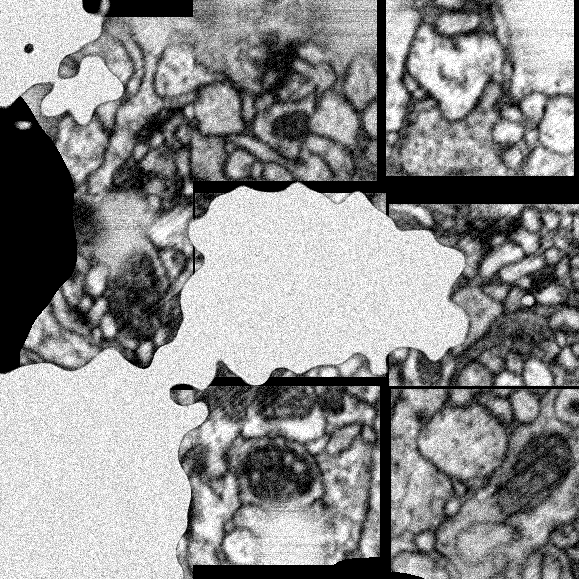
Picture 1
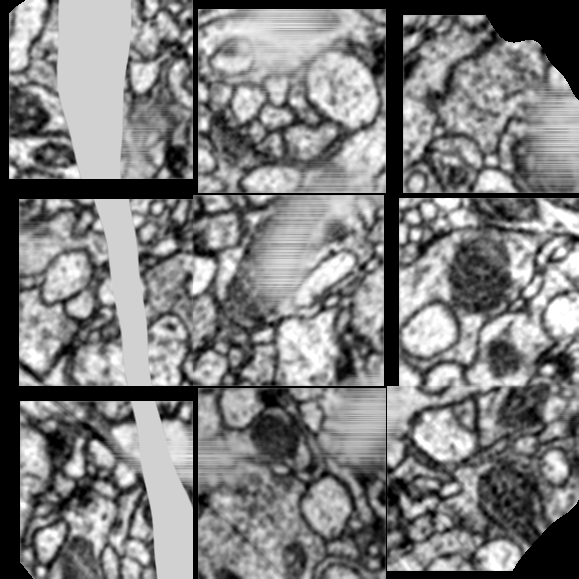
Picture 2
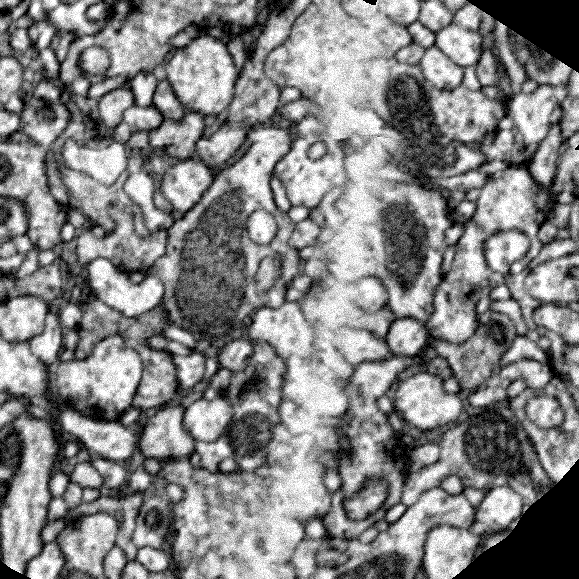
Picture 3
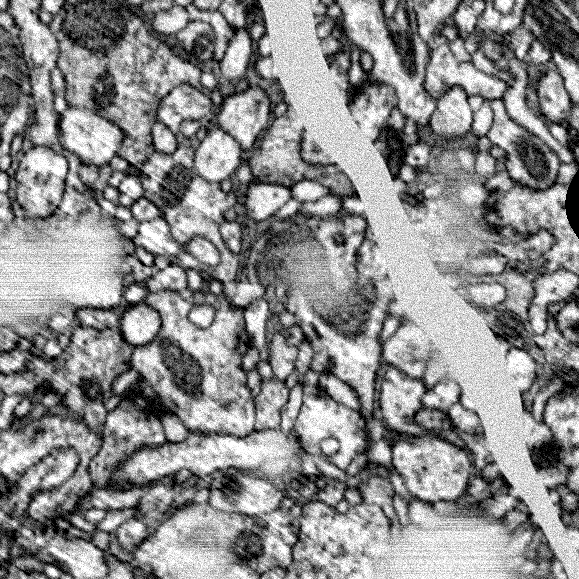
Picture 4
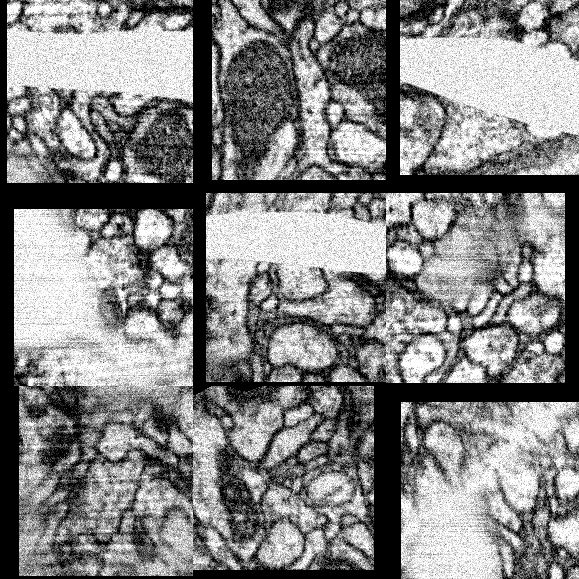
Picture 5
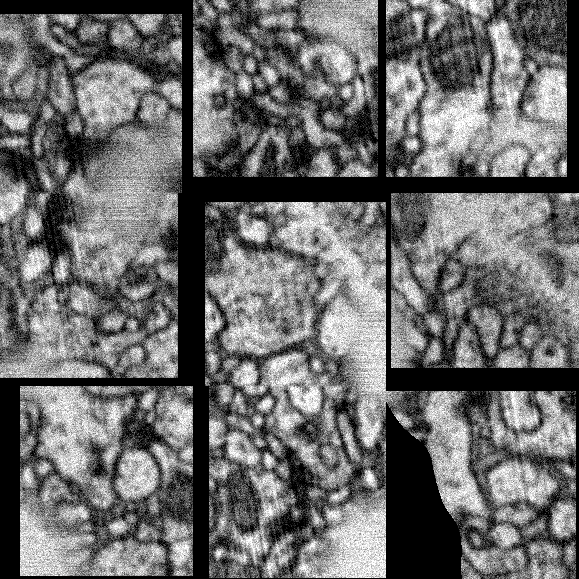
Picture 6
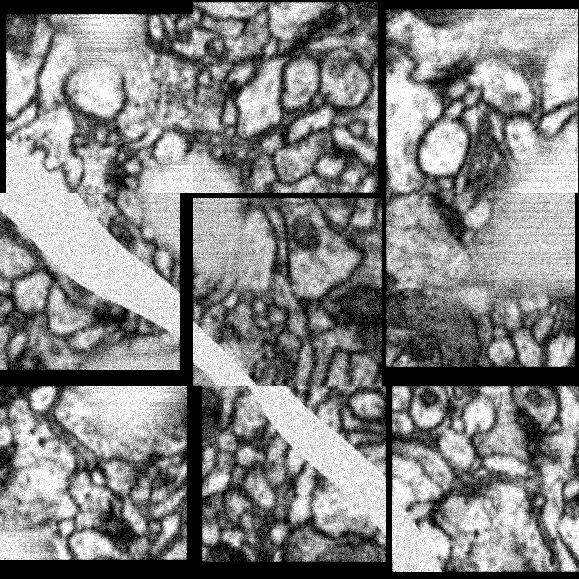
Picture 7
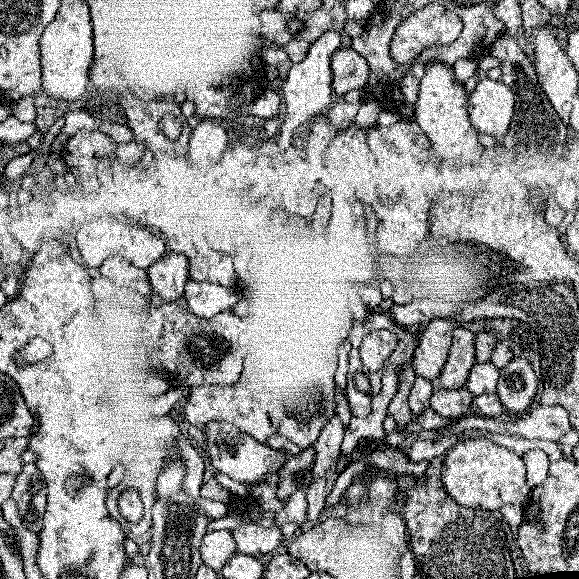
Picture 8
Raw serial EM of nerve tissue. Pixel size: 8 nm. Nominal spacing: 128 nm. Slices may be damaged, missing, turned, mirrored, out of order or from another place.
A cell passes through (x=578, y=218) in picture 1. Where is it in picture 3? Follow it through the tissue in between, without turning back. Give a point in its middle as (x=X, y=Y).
(x=29, y=264)

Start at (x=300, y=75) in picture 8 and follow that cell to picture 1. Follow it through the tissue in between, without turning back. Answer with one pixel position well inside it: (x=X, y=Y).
(x=336, y=120)

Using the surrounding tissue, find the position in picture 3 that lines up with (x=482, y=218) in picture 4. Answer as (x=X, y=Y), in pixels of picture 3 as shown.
(x=60, y=222)

